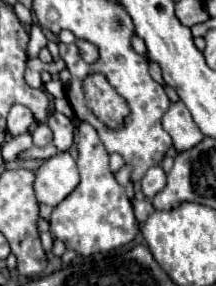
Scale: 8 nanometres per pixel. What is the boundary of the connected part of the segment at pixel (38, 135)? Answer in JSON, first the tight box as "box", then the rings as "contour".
{"box":[31,123,53,147],"contour":[[[37,123],[37,125],[33,127],[31,135],[33,135],[33,143],[35,143],[37,147],[45,147],[45,145],[49,145],[49,143],[51,143],[51,137],[53,137],[51,129],[47,127],[47,123]]]}

